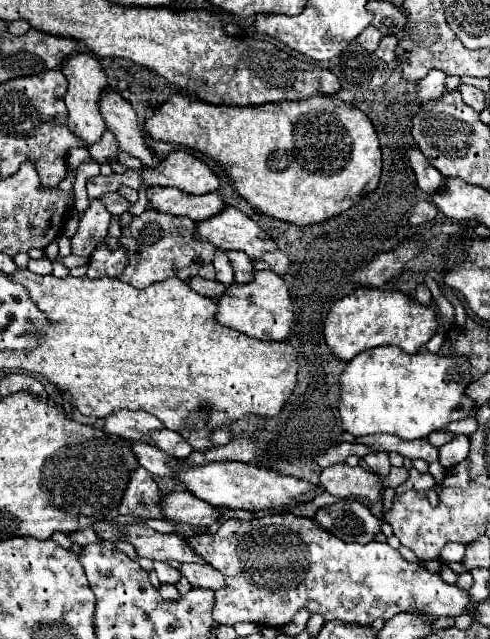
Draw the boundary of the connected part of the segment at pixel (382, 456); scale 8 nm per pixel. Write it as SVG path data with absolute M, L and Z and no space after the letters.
M384 452L370 453L364 457L364 460L373 472L381 473L382 475L389 473L391 464L388 454L385 454Z

